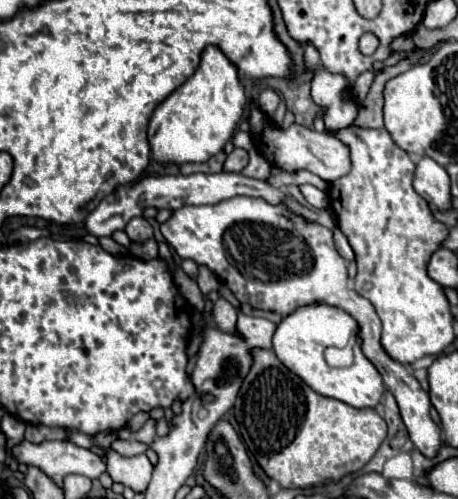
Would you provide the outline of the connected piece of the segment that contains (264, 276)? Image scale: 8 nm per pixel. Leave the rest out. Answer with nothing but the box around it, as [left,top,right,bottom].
[160,195,442,457]

